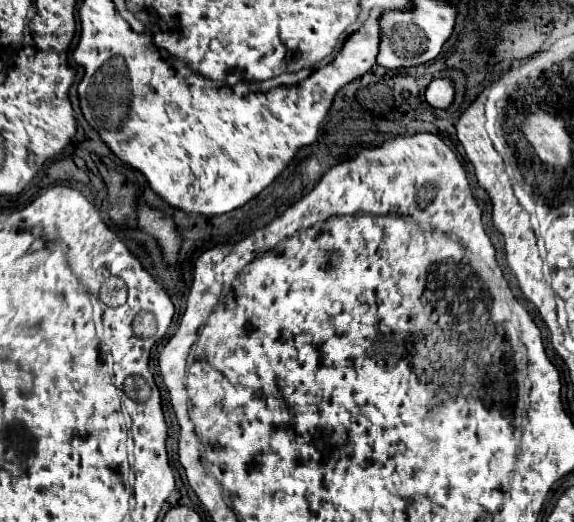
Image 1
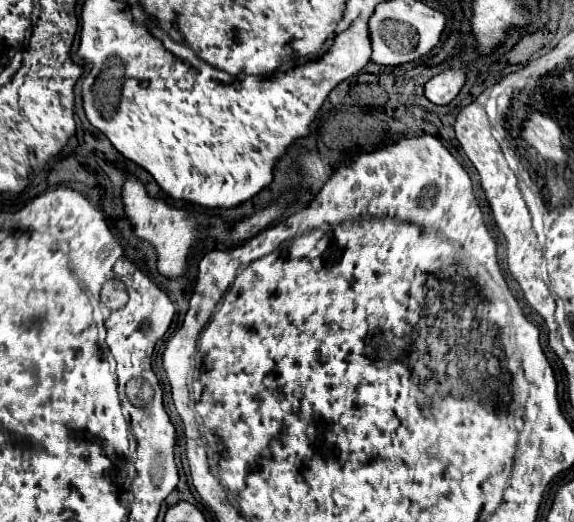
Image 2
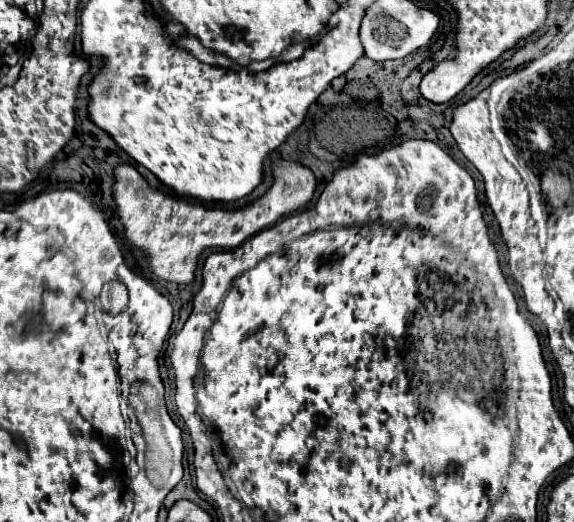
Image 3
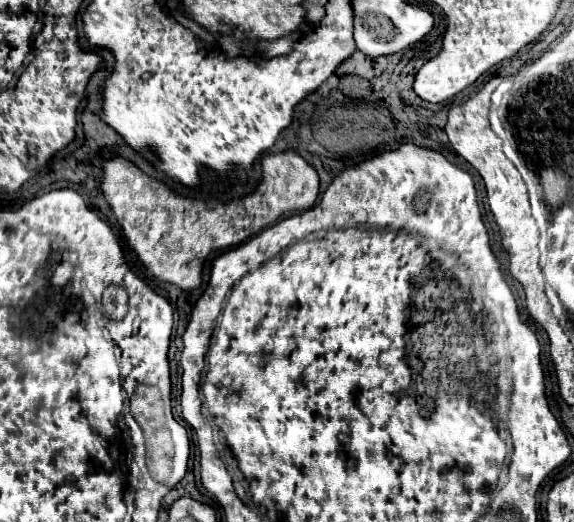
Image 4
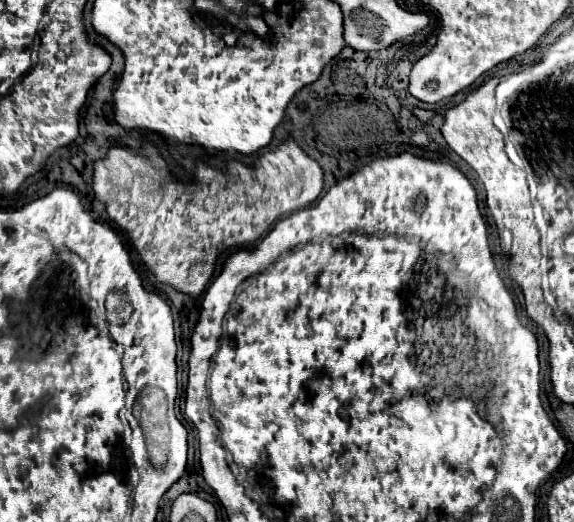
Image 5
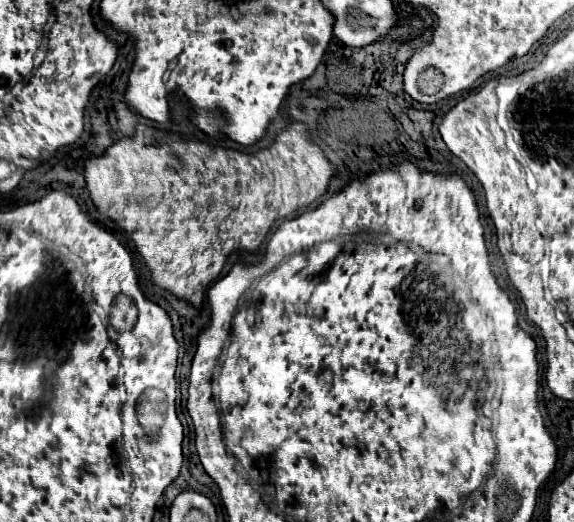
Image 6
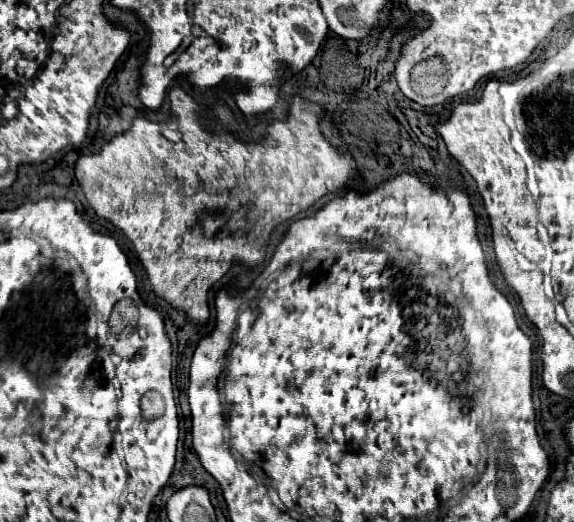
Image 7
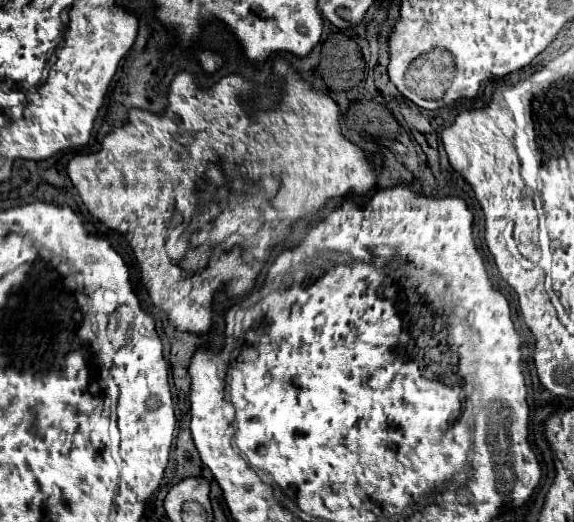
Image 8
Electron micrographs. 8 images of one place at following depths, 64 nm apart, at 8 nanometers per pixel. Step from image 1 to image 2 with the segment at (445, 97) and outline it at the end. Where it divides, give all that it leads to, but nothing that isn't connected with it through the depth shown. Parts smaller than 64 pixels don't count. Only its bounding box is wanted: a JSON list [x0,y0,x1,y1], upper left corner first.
[424,70,466,104]

